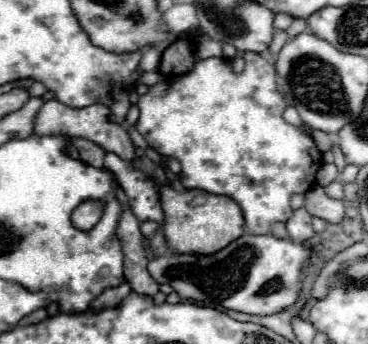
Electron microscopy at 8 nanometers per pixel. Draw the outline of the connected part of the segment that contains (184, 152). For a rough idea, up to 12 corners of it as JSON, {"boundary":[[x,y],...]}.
{"boundary":[[197,60],[139,98],[181,184],[271,234],[323,154],[283,120],[275,66]]}

